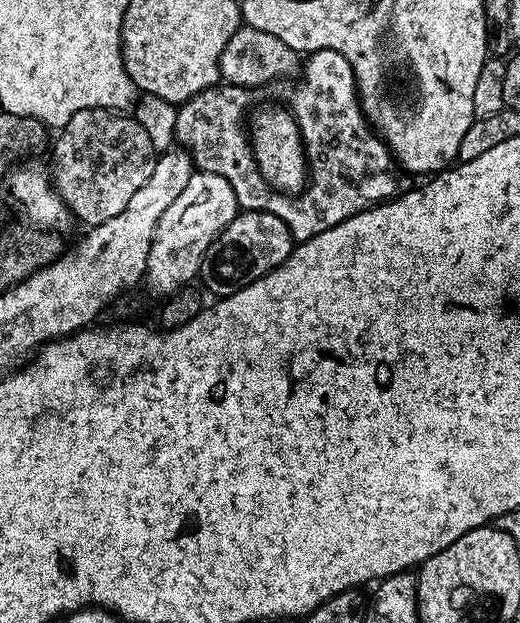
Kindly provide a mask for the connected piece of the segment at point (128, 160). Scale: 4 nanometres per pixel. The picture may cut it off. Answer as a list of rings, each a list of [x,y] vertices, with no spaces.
[[[78,111],[55,137],[50,160],[53,186],[69,212],[88,227],[106,223],[106,219],[114,219],[118,211],[123,211],[156,166],[158,153],[150,136],[141,123],[124,111]]]

